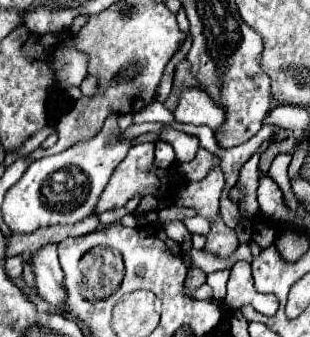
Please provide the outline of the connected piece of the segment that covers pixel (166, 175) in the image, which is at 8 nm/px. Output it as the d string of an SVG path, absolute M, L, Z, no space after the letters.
M138 143L128 151L124 161L112 173L96 209L98 209L98 213L104 213L112 207L122 207L136 195L156 195L160 201L174 197L174 193L172 193L174 187L182 187L182 185L186 185L186 181L190 183L190 181L204 179L208 175L208 171L216 167L216 161L218 161L216 155L212 155L210 151L200 147L196 157L190 163L178 163L176 169L160 169L154 165L154 143Z

